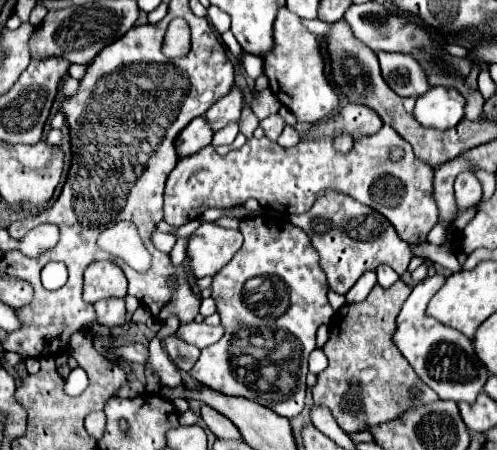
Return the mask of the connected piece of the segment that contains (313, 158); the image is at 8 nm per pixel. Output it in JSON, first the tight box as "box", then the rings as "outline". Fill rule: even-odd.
{"box":[163,125,437,243],"outline":[[[383,125],[375,135],[367,135],[367,137],[363,135],[355,139],[349,153],[337,151],[333,147],[333,139],[309,139],[305,135],[301,137],[301,141],[295,147],[289,147],[289,149],[281,147],[279,143],[269,141],[267,137],[261,137],[261,139],[251,137],[247,139],[247,143],[241,149],[233,149],[227,155],[219,155],[213,149],[213,145],[207,145],[201,151],[197,151],[195,155],[181,157],[175,169],[169,173],[167,185],[165,185],[163,211],[165,211],[165,221],[169,225],[181,227],[191,219],[201,217],[203,211],[207,209],[227,209],[227,207],[245,203],[249,197],[255,197],[265,209],[273,209],[283,215],[299,215],[299,213],[307,213],[313,207],[321,191],[347,193],[355,201],[379,211],[385,219],[389,219],[397,235],[407,243],[425,243],[427,233],[437,223],[437,205],[435,205],[435,199],[431,201],[433,169],[419,159],[415,165],[415,155],[413,155],[411,145],[403,141],[403,137],[393,127],[387,127],[387,125]],[[393,147],[403,149],[403,157],[399,161],[391,161],[389,157]]]}

